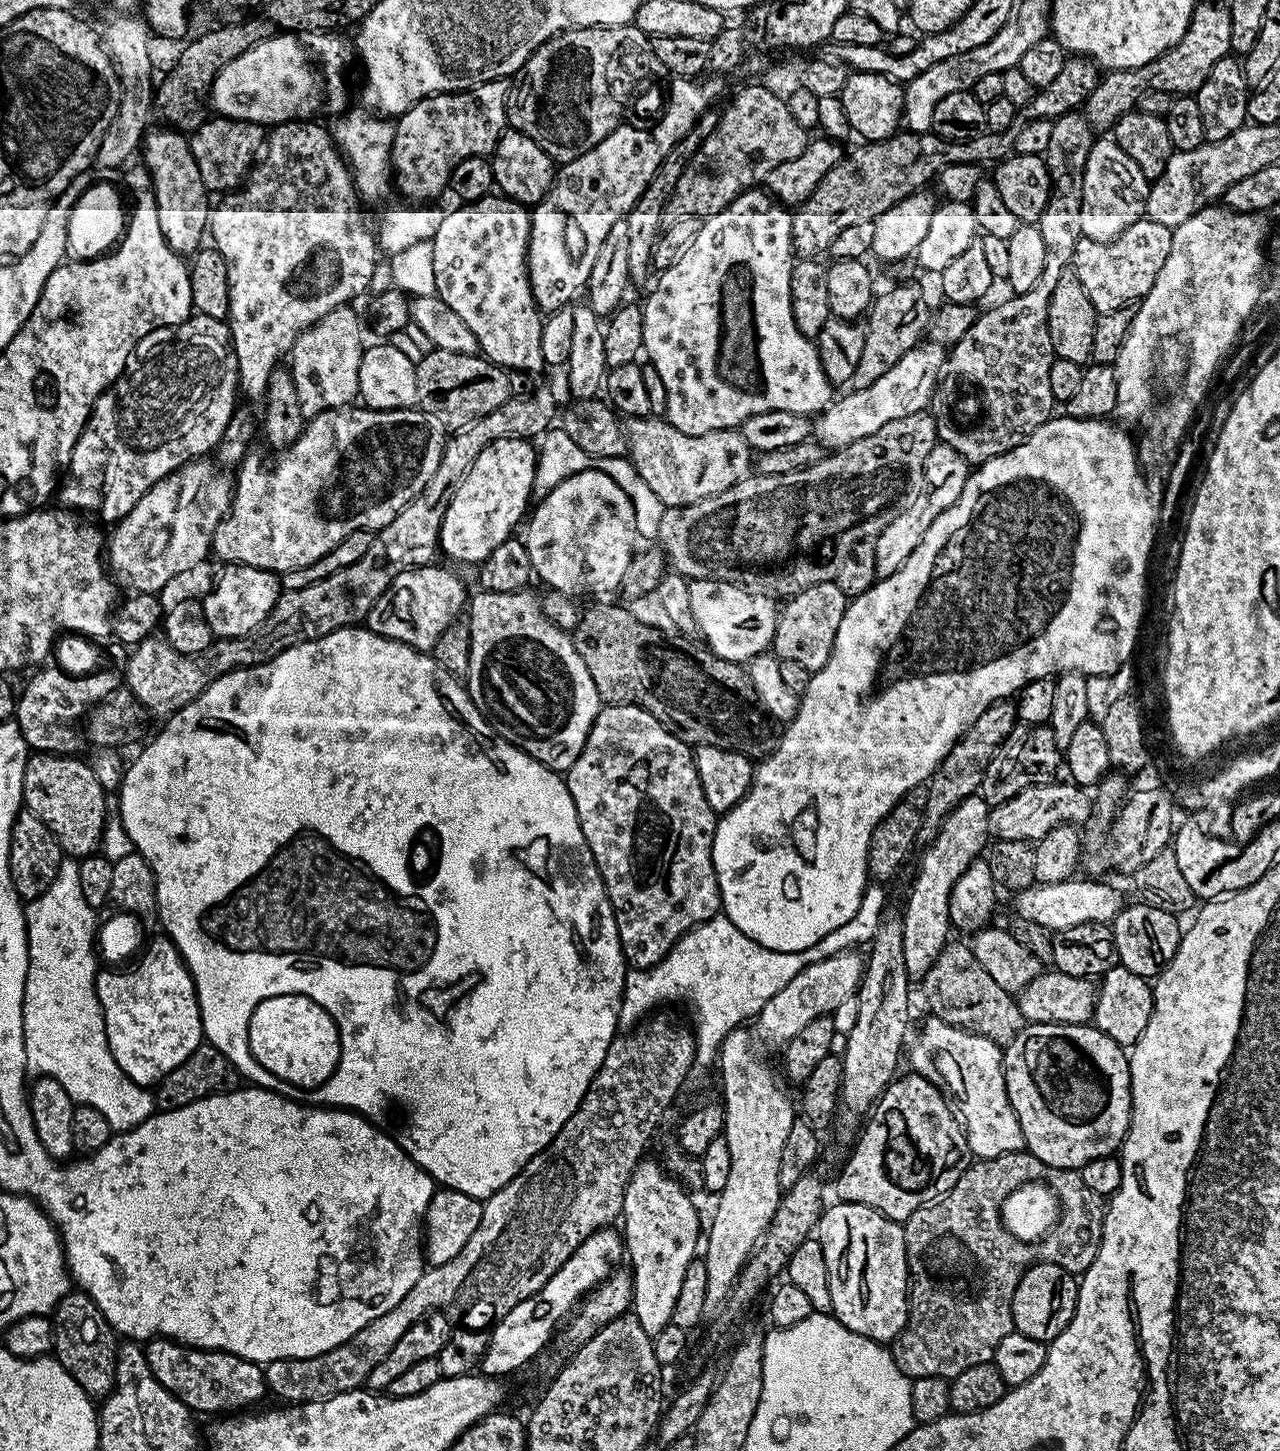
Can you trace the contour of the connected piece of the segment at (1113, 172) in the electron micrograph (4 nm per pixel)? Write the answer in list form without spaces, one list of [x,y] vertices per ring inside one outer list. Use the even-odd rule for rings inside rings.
[[[1097,139],[1090,150],[1090,158],[1086,158],[1086,174],[1082,182],[1082,237],[1098,242],[1118,238],[1122,230],[1126,230],[1145,215],[1149,187],[1149,180],[1142,174],[1142,170],[1138,170],[1134,158],[1130,158],[1121,150],[1115,139]]]

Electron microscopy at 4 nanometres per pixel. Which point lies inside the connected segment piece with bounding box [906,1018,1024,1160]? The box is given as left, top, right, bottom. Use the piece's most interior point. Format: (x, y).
(972, 1067)

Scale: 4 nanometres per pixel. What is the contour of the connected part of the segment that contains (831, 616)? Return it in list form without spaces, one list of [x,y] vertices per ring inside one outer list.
[[[836,580],[818,582],[796,596],[783,601],[776,617],[776,629],[770,648],[780,660],[799,662],[811,674],[822,670],[834,650],[834,638],[838,638],[838,626],[846,614],[850,597],[843,593]]]

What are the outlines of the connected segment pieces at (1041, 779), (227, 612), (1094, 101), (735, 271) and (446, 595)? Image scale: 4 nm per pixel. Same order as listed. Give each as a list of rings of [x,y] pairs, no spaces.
[[[1017,723],[994,754],[990,766],[986,766],[986,778],[982,778],[978,794],[988,805],[998,805],[1027,787],[1053,783],[1059,768],[1061,771],[1062,750],[1054,738],[1054,730],[1048,724]]]
[[[229,564],[223,570],[220,581],[202,596],[206,622],[210,622],[210,630],[216,638],[250,634],[250,630],[270,614],[282,591],[281,581],[275,572],[245,564]]]
[[[1197,3],[1192,10],[1192,21],[1188,24],[1186,34],[1182,34],[1182,38],[1174,47],[1158,58],[1146,62],[1146,66],[1109,71],[1085,101],[1082,111],[1092,123],[1093,129],[1115,129],[1116,123],[1127,112],[1136,108],[1138,98],[1142,98],[1142,94],[1150,94],[1150,90],[1166,90],[1173,94],[1194,94],[1200,89],[1202,82],[1206,82],[1210,70],[1214,70],[1214,65],[1222,62],[1222,58],[1231,52],[1230,10],[1227,3]]]
[[[757,186],[748,189],[738,198],[734,198],[734,202],[730,202],[730,206],[726,206],[718,214],[705,219],[702,230],[698,230],[698,238],[694,238],[694,243],[690,245],[690,250],[686,250],[686,254],[682,254],[682,258],[678,258],[678,262],[674,262],[674,266],[665,268],[659,273],[660,281],[657,282],[656,289],[649,294],[648,301],[643,301],[643,351],[646,356],[648,352],[647,359],[654,366],[654,370],[658,370],[658,375],[662,377],[662,383],[666,385],[666,402],[668,403],[666,419],[678,430],[682,430],[682,434],[706,434],[707,432],[717,432],[723,428],[736,430],[746,418],[774,410],[811,417],[813,414],[823,412],[832,403],[834,385],[830,383],[822,370],[822,362],[815,343],[809,337],[801,334],[794,322],[794,312],[790,302],[790,274],[794,263],[792,217],[793,213],[775,196],[768,195],[763,187]]]
[[[436,567],[411,568],[398,574],[369,610],[368,629],[420,652],[431,653],[438,638],[442,638],[442,630],[446,630],[446,626],[450,626],[450,622],[454,622],[466,608],[463,582],[450,569]]]

